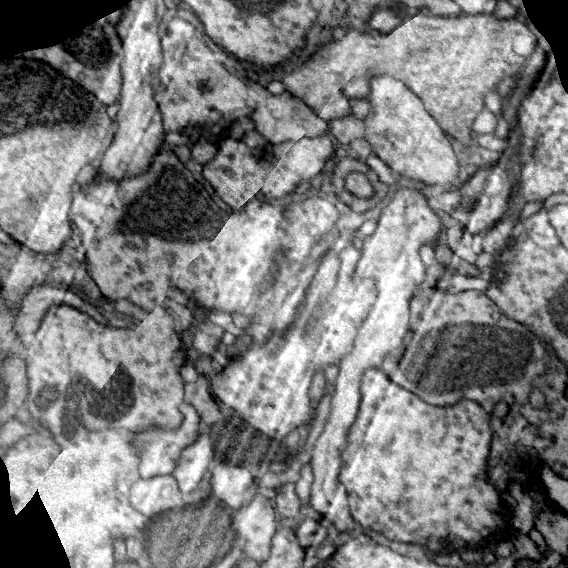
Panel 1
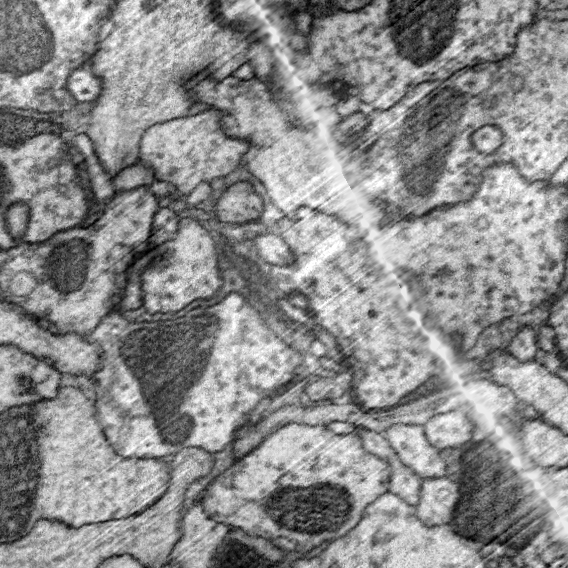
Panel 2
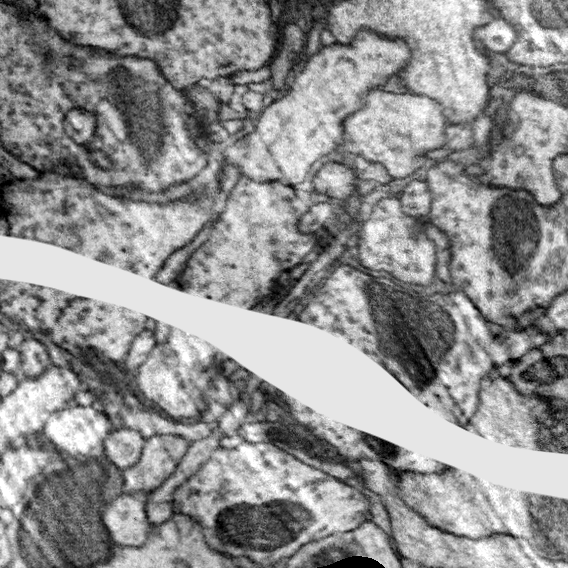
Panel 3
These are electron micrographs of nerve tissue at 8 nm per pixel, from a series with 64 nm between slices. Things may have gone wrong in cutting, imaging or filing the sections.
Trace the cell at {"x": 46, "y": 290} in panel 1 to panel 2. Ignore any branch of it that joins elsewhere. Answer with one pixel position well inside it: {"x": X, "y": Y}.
{"x": 196, "y": 552}

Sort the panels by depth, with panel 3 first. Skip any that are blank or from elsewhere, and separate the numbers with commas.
3, 2, 1

